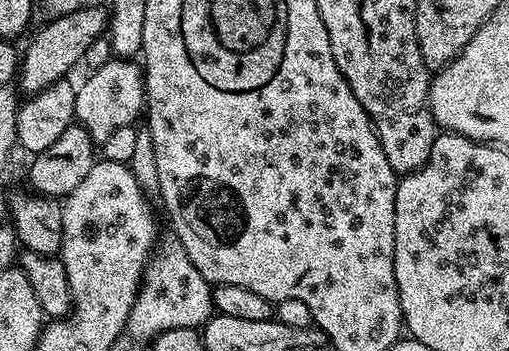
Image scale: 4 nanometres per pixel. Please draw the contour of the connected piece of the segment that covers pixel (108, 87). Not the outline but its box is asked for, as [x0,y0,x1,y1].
[75,57,146,144]

